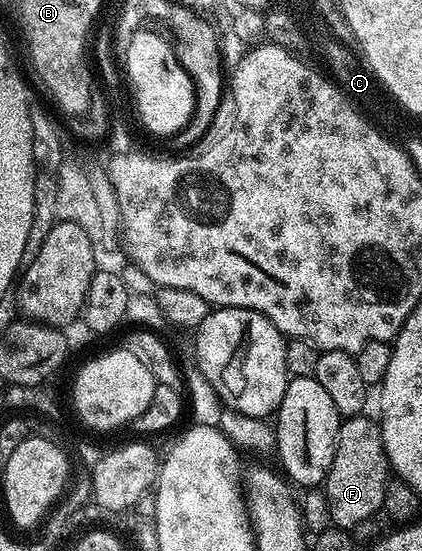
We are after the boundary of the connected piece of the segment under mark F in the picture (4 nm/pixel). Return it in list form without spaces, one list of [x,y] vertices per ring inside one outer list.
[[[348,416],[340,423],[336,437],[336,455],[330,472],[322,483],[322,489],[330,500],[332,525],[341,530],[351,531],[352,526],[360,526],[367,518],[381,513],[384,504],[384,489],[390,477],[388,457],[384,451],[384,441],[379,421],[369,416]]]

